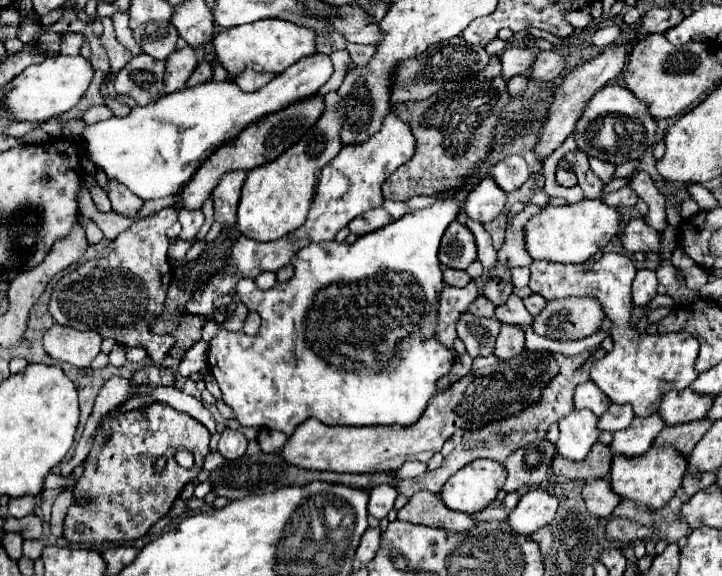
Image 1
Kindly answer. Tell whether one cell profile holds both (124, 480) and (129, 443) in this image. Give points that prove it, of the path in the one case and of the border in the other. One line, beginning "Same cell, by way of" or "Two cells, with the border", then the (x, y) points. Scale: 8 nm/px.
Same cell, by way of (114, 470)

